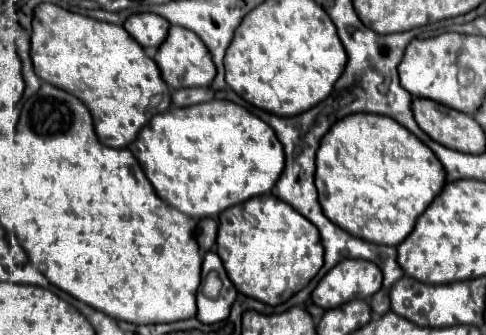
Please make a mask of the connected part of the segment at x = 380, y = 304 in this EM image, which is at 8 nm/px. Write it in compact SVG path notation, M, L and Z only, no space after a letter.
M378 290L372 300L370 300L370 306L372 306L372 312L382 316L390 310L390 298L388 298L388 292L386 290Z

